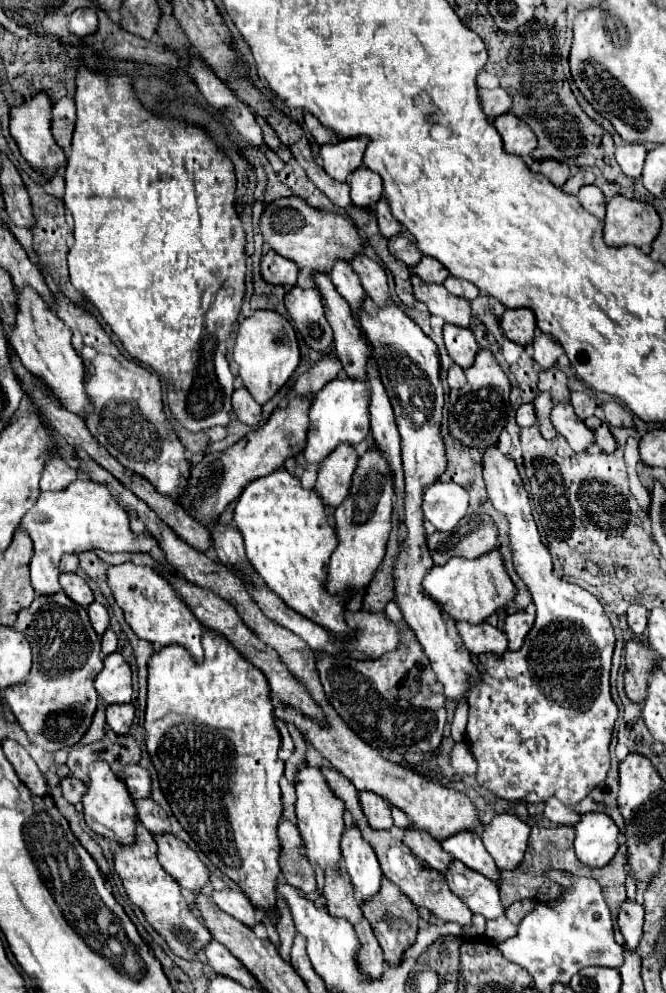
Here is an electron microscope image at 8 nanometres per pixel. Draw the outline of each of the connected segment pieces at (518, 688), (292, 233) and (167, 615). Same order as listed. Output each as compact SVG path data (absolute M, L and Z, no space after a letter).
M497 448L493 450L487 450L485 456L485 468L483 468L483 478L485 478L485 484L487 484L487 494L489 494L489 500L493 502L495 510L499 510L507 522L509 522L509 548L511 548L511 554L513 554L513 566L515 566L515 572L519 574L519 578L527 584L529 592L531 592L531 598L533 598L533 604L537 606L537 618L535 618L535 624L531 628L531 632L527 634L527 640L523 642L523 648L519 648L517 652L505 652L503 656L495 656L495 654L481 654L479 656L479 662L483 664L485 672L483 672L483 680L479 686L475 686L471 692L469 692L469 724L467 724L467 734L465 734L465 742L469 744L475 760L477 760L477 782L485 788L489 788L493 794L501 796L501 798L507 798L511 802L545 802L549 796L555 796L559 798L565 806L575 806L577 802L581 802L597 784L601 784L609 772L609 742L611 742L611 736L613 733L613 724L617 720L617 704L611 700L611 694L609 694L609 670L611 670L611 656L613 656L613 646L615 646L615 634L613 634L613 628L611 628L611 622L607 618L607 614L603 612L603 606L599 604L599 600L589 594L587 590L579 588L577 584L571 584L571 582L565 582L561 578L555 578L553 576L553 564L551 564L551 554L549 550L541 544L541 538L539 538L539 530L535 526L535 520L531 516L531 506L529 506L529 500L527 500L527 492L523 488L523 482L521 482L521 476L513 464L513 460L505 454L501 454Z
M297 196L279 198L267 204L259 218L259 232L271 250L283 258L293 260L299 268L307 268L311 272L331 272L335 258L351 260L361 252L363 244L357 228L349 220L331 212L313 210Z
M125 562L119 566L111 566L107 570L107 582L117 604L125 612L127 624L141 640L151 642L157 650L171 644L179 644L181 648L189 650L189 654L195 658L197 664L203 662L203 648L201 648L203 626L191 614L185 602L179 600L171 584L161 574L157 574L149 566L135 566L131 562Z

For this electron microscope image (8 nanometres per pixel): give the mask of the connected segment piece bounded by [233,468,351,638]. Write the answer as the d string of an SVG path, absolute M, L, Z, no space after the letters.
M279 468L265 478L253 480L241 492L235 504L233 524L243 536L249 562L287 606L327 628L333 636L347 638L351 634L343 620L345 600L323 588L327 560L337 546L337 536L329 526L321 498L313 490L301 488L295 476Z

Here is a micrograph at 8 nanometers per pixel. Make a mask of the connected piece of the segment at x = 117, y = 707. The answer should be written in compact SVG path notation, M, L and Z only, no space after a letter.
M111 704L107 706L105 716L107 716L107 726L123 736L131 728L131 722L135 718L135 708L133 704Z

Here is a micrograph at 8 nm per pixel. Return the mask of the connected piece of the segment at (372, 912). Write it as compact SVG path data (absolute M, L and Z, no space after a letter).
M383 880L381 884L381 890L379 894L375 896L373 902L367 902L361 906L365 918L369 920L373 932L375 932L375 938L379 940L379 946L383 950L383 956L385 956L385 962L393 968L397 968L401 964L401 958L403 958L403 952L407 948L413 946L415 942L415 934L417 934L417 926L419 926L419 912L417 912L417 906L411 904L411 900L399 890L399 886L391 884L389 880Z

